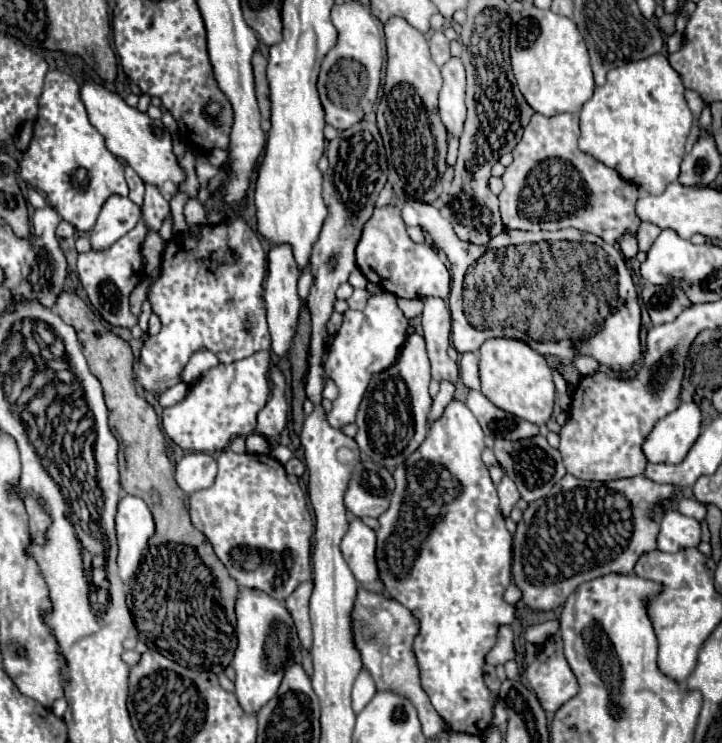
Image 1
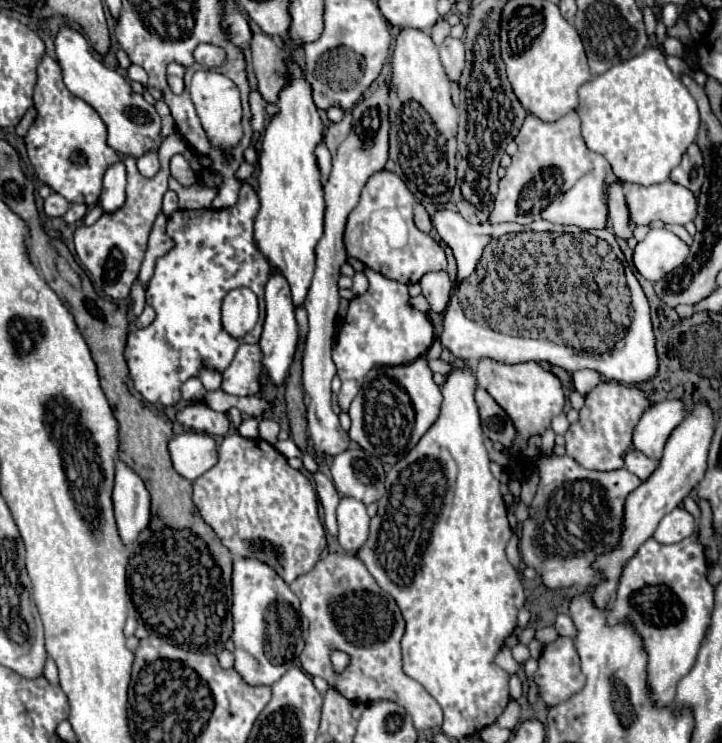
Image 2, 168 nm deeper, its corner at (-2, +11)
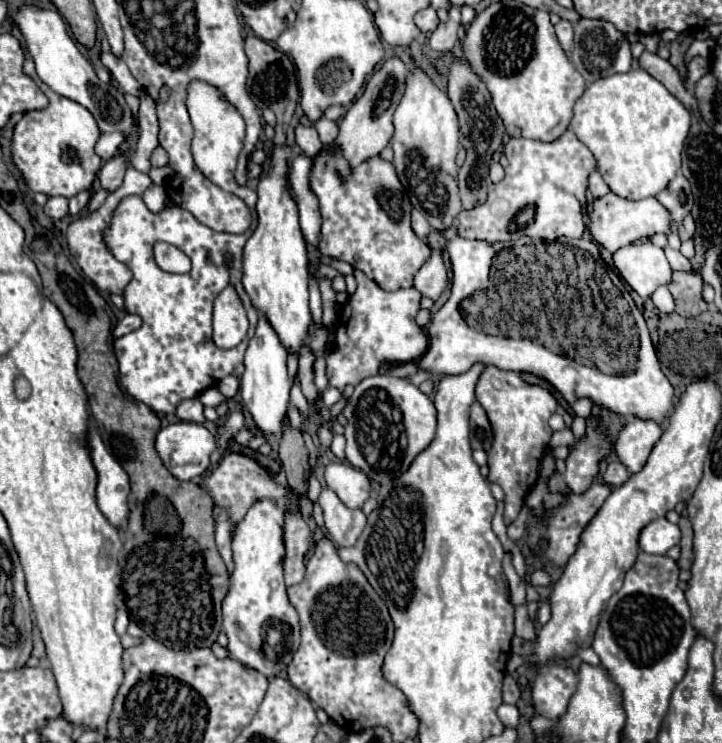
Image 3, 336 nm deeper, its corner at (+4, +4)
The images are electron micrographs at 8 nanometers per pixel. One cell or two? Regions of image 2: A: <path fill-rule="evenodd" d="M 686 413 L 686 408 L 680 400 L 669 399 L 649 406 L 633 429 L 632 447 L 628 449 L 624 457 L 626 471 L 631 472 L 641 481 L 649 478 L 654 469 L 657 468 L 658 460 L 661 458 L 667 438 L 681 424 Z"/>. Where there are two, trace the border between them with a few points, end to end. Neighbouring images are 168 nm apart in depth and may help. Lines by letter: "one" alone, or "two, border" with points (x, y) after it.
A: two, border (631, 448), (644, 455), (657, 461)

